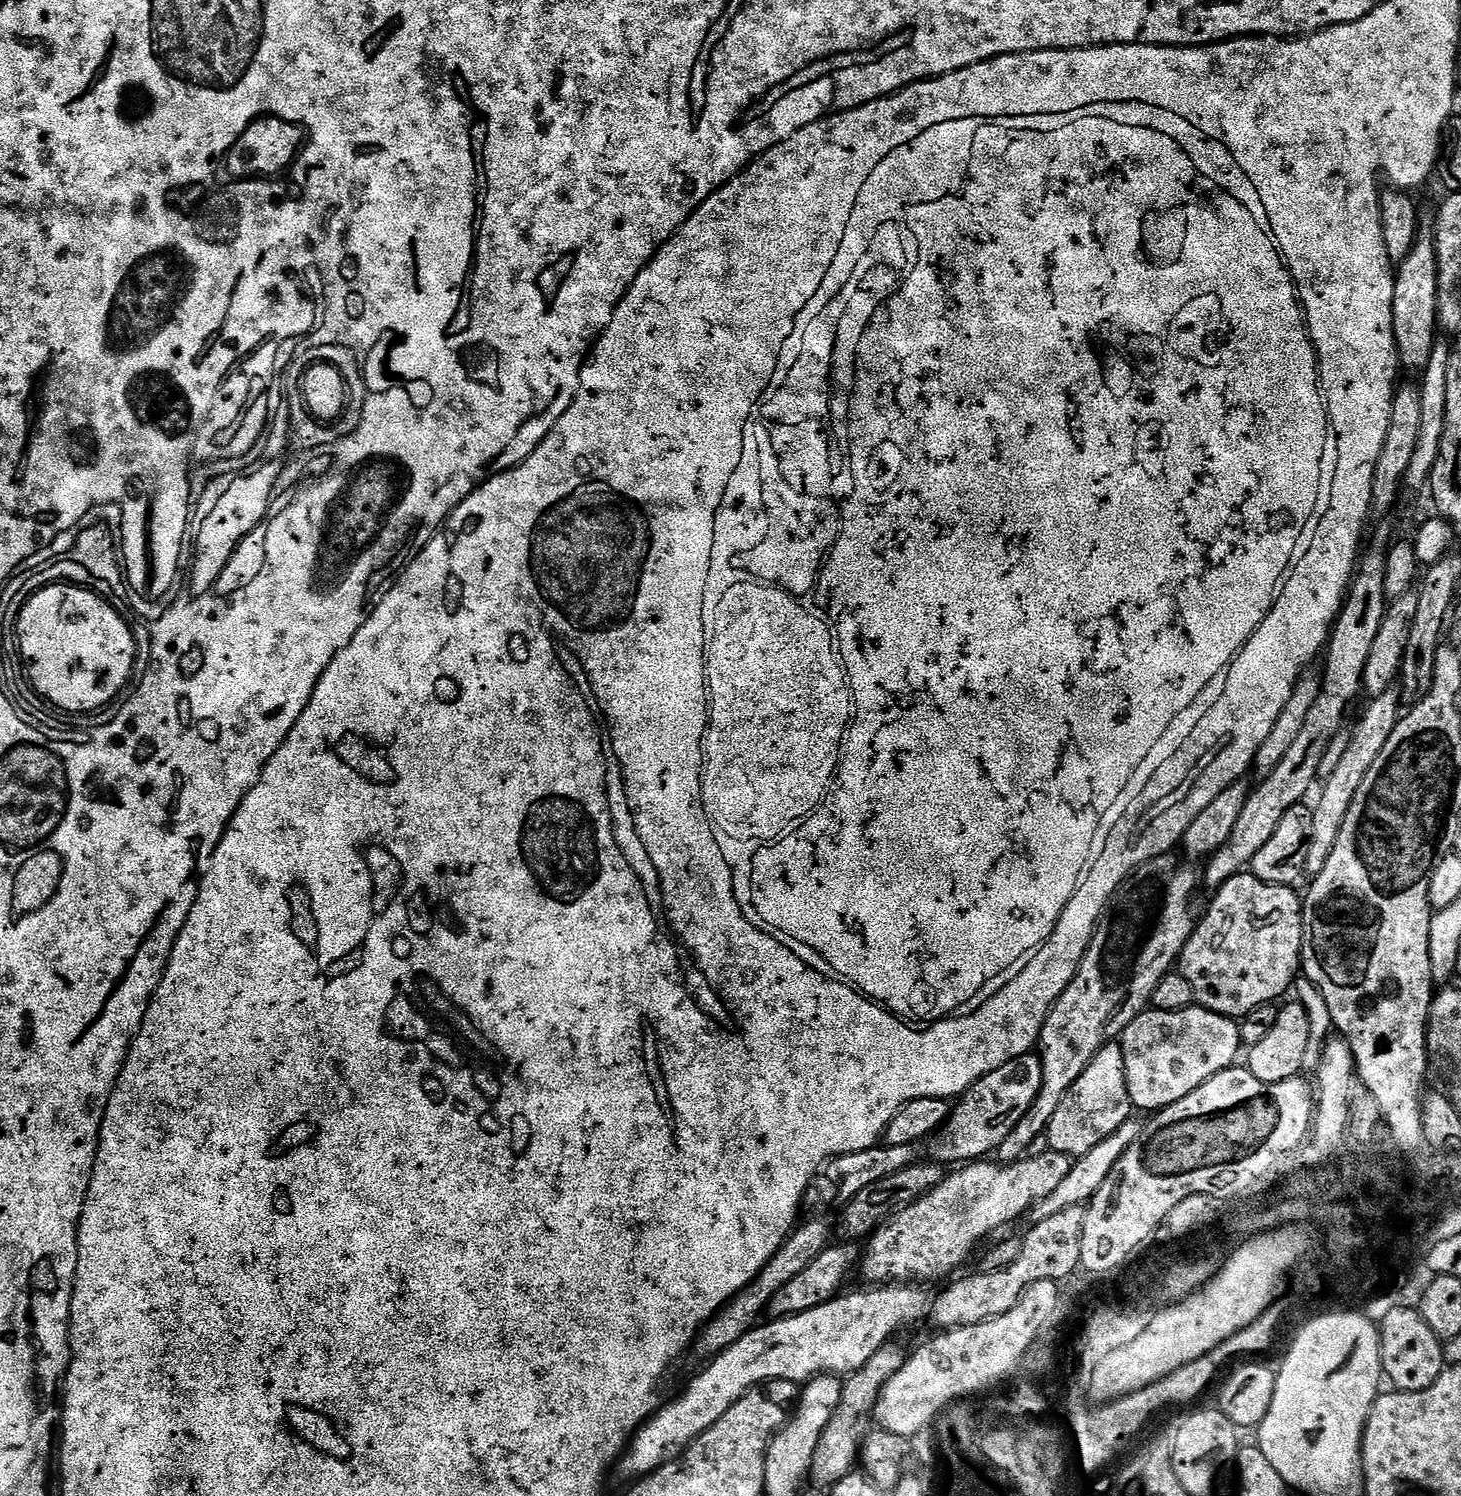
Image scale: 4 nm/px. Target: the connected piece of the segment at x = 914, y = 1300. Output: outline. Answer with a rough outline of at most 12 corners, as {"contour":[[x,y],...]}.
{"contour":[[872,1286],[769,1319],[632,1434],[618,1469],[676,1460],[767,1380],[858,1372],[925,1315]]}

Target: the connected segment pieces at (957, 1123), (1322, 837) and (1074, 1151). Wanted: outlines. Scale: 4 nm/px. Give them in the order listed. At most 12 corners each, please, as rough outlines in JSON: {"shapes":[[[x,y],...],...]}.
{"shapes":[[[1039,1055],[955,1101],[931,1159],[991,1157],[1042,1090]],[[1373,697],[1312,808],[1305,873],[1322,874],[1362,778],[1402,715]],[[1119,1043],[1066,1090],[1047,1147],[1090,1154],[1133,1119]]]}

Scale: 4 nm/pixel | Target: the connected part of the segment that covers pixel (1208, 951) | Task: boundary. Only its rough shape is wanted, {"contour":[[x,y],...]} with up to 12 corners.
{"contour":[[1215,889],[1178,961],[1196,1004],[1243,1018],[1302,968],[1297,889]]}

